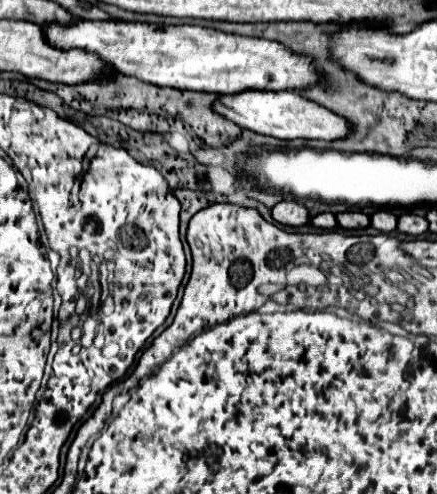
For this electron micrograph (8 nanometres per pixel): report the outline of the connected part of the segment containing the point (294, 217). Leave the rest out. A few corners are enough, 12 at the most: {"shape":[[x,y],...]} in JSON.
{"shape":[[295,200],[273,206],[273,218],[297,228],[309,222],[309,210]]}

